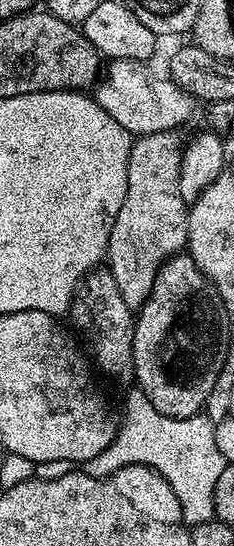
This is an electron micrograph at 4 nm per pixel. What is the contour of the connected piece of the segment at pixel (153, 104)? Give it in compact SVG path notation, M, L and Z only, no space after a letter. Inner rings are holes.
M114 59L104 68L103 74L96 84L95 98L97 104L107 113L111 113L111 117L115 117L115 121L119 121L119 125L123 125L123 129L127 129L129 134L134 137L159 133L160 131L173 131L177 129L180 123L185 123L192 117L195 101L183 88L175 85L172 79L164 74L161 75L156 75L145 63Z

